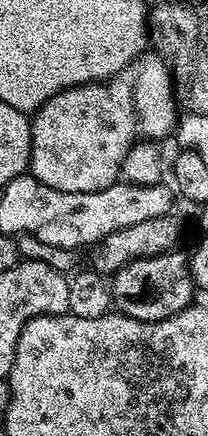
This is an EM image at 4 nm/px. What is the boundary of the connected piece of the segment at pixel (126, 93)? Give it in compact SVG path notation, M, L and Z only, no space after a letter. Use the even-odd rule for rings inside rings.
M144 52L106 82L70 86L53 95L31 121L32 148L29 173L57 192L101 192L120 181L123 162L136 143L158 140L176 129L177 95L170 65L158 53Z

